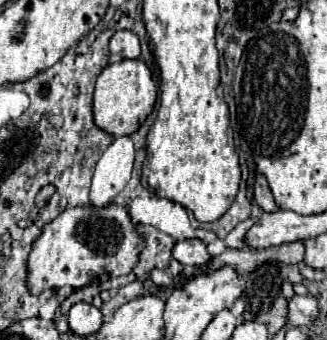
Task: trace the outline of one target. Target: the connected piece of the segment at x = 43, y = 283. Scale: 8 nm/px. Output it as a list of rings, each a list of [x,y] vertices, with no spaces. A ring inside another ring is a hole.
[[[107,204],[107,206],[77,206],[63,210],[53,222],[47,222],[41,230],[39,238],[33,242],[29,258],[27,258],[27,288],[31,294],[41,294],[45,290],[53,288],[85,288],[91,284],[107,282],[115,276],[127,276],[133,266],[137,266],[137,254],[141,254],[141,234],[137,234],[137,226],[133,226],[133,220],[129,218],[125,206],[121,204]]]

